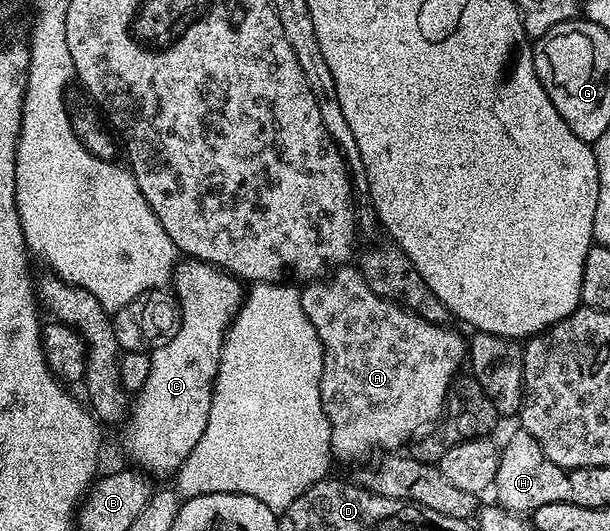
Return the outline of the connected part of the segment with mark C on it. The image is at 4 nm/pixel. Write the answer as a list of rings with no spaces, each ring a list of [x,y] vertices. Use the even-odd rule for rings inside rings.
[[[185,260],[174,269],[172,289],[177,289],[176,301],[181,307],[181,327],[175,336],[160,343],[149,354],[151,373],[147,376],[147,384],[136,391],[131,402],[131,413],[124,423],[125,438],[129,441],[129,450],[140,469],[150,475],[169,474],[181,469],[181,466],[191,456],[191,448],[199,444],[199,436],[203,436],[203,428],[207,428],[207,416],[211,416],[211,396],[213,382],[219,372],[221,353],[225,343],[225,334],[229,330],[237,311],[243,301],[243,286],[234,275],[220,270],[206,262]]]

